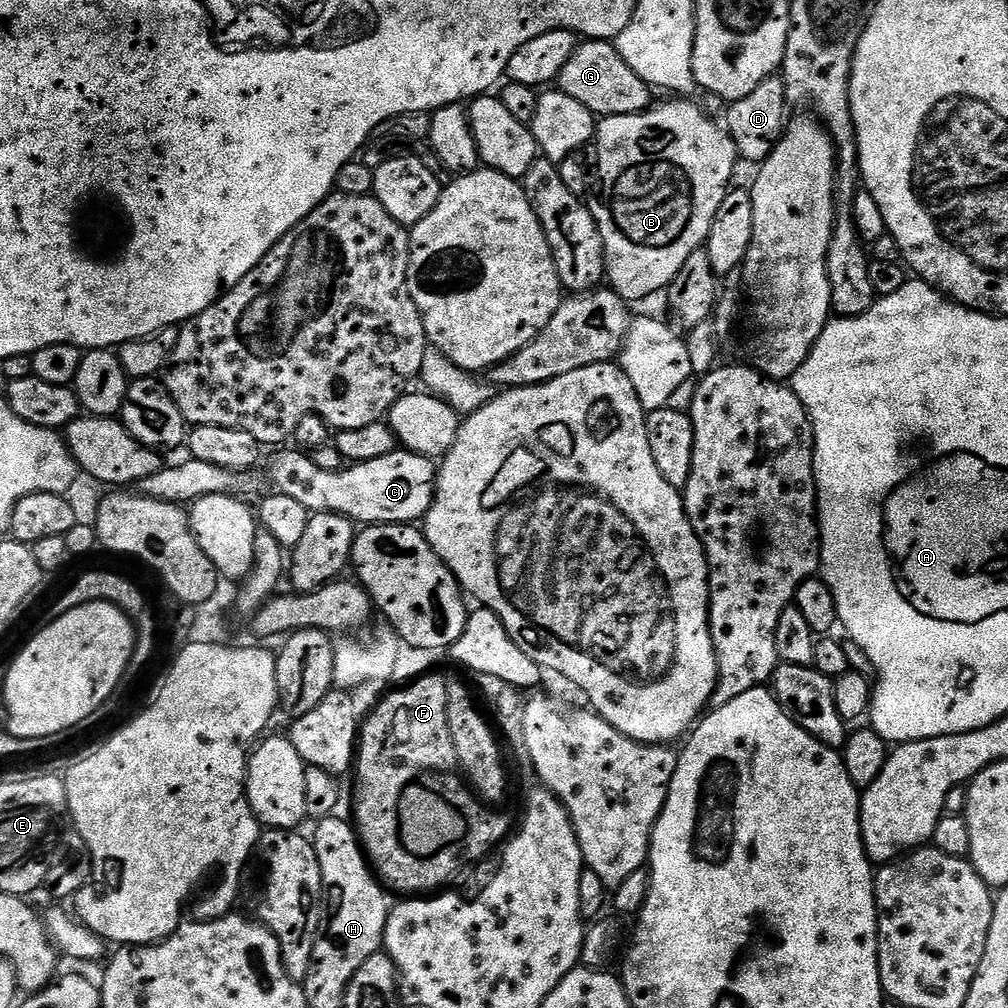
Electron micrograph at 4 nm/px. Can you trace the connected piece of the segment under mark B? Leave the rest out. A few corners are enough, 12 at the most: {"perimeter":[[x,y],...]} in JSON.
{"perimeter":[[688,98],[596,125],[607,283],[663,293],[738,157]]}

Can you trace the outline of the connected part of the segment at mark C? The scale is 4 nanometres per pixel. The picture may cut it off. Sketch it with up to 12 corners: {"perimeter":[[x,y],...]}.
{"perimeter":[[300,450],[268,468],[309,513],[415,525],[436,497],[429,457],[397,450],[338,472]]}

